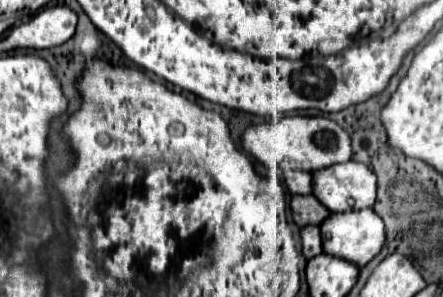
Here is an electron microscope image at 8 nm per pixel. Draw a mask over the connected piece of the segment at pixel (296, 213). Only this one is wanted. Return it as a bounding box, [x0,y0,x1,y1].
[292,196,330,226]

